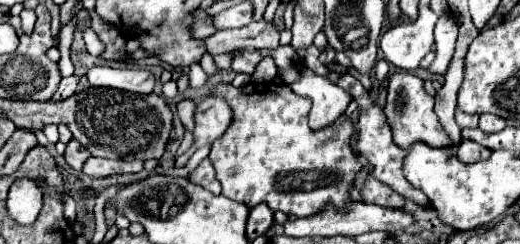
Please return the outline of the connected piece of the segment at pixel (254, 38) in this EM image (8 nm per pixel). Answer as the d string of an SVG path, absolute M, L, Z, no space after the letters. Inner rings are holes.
M253 21L241 29L223 29L205 39L211 55L235 51L235 49L277 49L279 29L273 21Z

